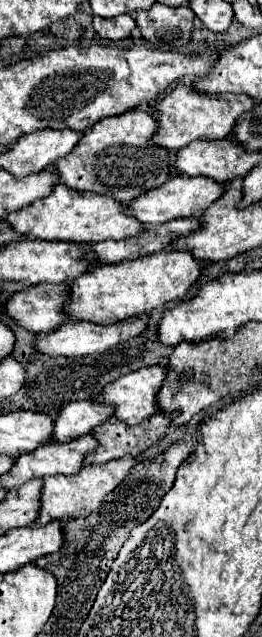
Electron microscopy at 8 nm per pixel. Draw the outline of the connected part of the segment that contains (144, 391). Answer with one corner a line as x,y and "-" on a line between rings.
163,366
129,372
105,386
103,402
115,406
115,416
127,424
141,424
159,412
157,394
167,376

